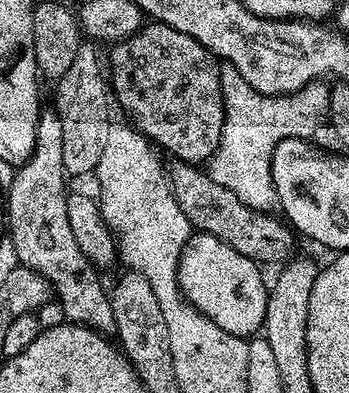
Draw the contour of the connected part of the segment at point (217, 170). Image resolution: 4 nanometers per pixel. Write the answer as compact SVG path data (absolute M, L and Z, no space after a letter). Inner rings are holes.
M222 63L221 93L225 95L225 125L221 146L211 161L212 178L219 182L219 186L227 186L227 190L231 190L252 209L274 211L278 207L278 194L271 170L275 148L287 138L304 140L312 137L312 132L321 123L326 123L330 85L314 82L289 96L264 96L237 73L235 66Z

